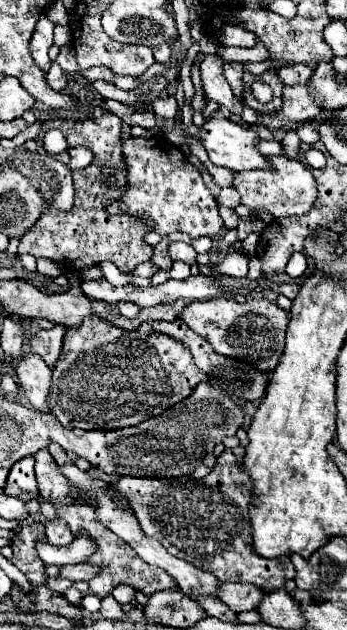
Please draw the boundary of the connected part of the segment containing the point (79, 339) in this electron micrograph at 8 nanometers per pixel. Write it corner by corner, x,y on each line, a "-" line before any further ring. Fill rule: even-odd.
87,317
81,327
67,329
61,357
53,369
51,395
47,397
47,403
51,413
67,429
123,429
127,425
139,425
149,417
157,417
167,407
189,397
201,381
207,381
207,375
195,367
189,349
181,341
161,333
141,337
137,331
123,331
99,317

